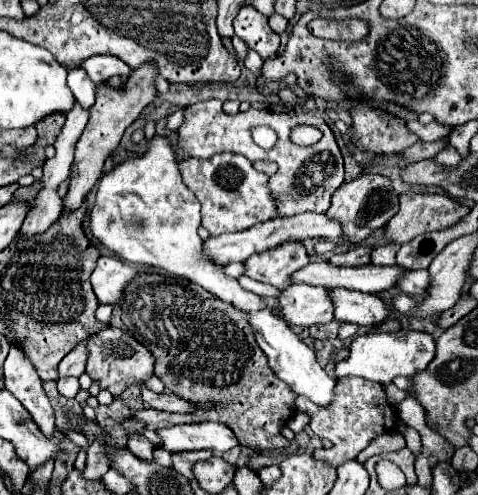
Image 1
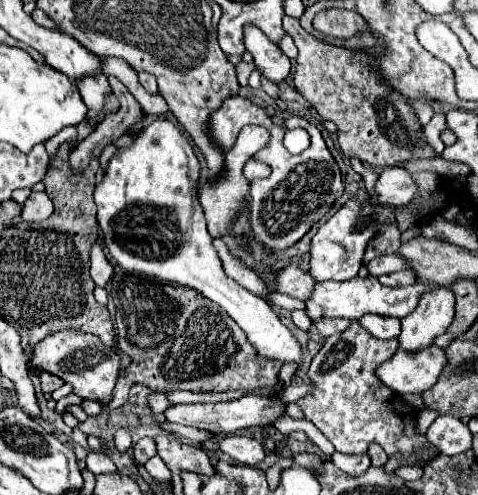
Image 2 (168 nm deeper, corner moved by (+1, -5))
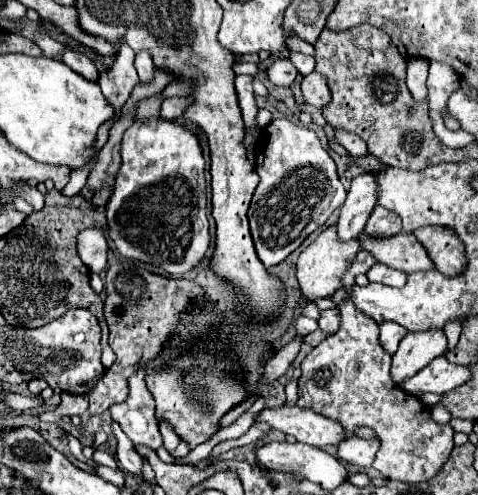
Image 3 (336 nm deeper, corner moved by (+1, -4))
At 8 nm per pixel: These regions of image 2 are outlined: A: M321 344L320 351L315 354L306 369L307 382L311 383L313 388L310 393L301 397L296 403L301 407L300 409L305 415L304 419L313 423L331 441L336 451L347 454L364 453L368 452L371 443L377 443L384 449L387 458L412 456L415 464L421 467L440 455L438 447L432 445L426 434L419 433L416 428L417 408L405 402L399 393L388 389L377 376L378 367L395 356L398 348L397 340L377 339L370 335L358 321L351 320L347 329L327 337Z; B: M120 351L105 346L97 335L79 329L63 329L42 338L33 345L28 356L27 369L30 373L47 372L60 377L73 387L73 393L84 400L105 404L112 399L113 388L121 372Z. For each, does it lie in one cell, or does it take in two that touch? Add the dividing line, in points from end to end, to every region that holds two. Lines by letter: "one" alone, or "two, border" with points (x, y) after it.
A: one
B: one

